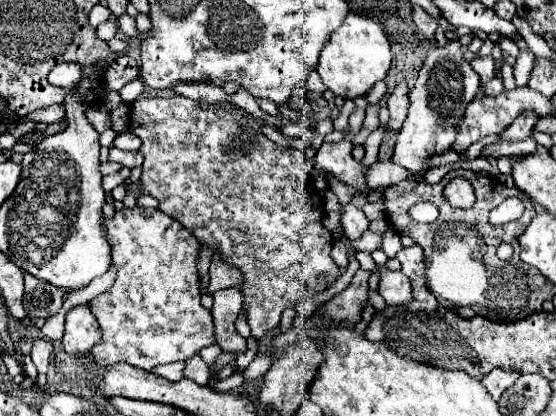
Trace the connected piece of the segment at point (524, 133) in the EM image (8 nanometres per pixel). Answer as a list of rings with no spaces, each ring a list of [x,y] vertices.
[[[522,111],[522,113],[514,119],[514,123],[510,125],[510,129],[508,129],[506,133],[502,133],[504,141],[512,143],[512,141],[522,141],[522,139],[526,139],[526,137],[530,135],[532,125],[534,125],[536,121],[538,121],[538,115],[536,115],[534,111]]]

